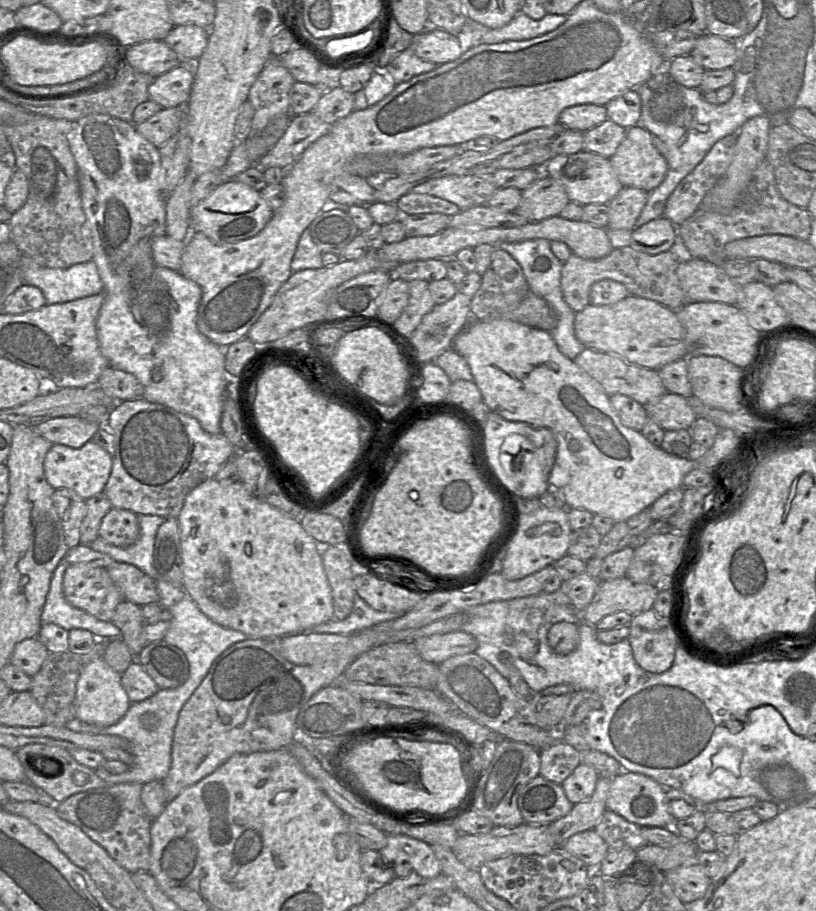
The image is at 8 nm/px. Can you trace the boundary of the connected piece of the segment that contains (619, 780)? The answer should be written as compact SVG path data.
M636 772L621 774L612 780L607 809L641 827L673 828L677 821L668 810L666 789L651 777Z

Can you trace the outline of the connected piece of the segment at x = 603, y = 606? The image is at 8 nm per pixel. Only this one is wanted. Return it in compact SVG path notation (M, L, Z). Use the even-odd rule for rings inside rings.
M626 576L601 581L592 601L583 612L583 620L596 625L607 615L627 612L634 616L652 609L659 588L649 584L634 583Z

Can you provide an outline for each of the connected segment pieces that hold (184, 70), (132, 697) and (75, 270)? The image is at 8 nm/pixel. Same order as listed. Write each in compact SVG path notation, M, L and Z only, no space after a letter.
M180 64L157 76L148 87L149 99L163 108L185 107L194 82L194 67Z
M136 659L122 674L121 683L131 703L153 696L159 687Z
M22 254L24 284L38 287L47 304L65 303L103 292L104 285L93 259L68 268L51 268Z

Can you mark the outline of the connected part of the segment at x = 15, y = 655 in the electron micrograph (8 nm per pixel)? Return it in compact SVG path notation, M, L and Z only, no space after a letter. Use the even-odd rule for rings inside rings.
M38 636L28 638L16 644L10 657L10 664L33 677L41 669L48 654L49 651Z

